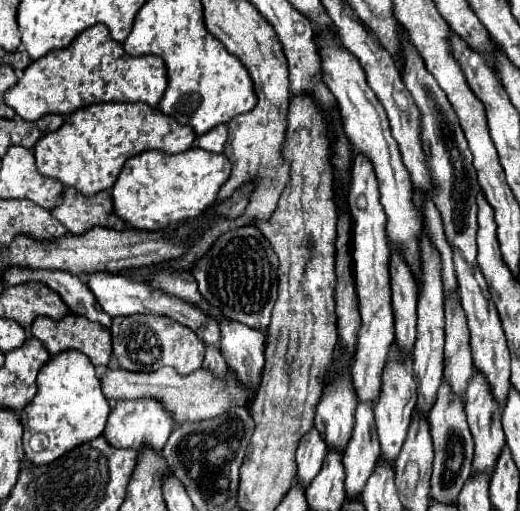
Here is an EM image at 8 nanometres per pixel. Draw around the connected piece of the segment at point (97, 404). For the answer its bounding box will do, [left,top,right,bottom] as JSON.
[21,351,111,465]

